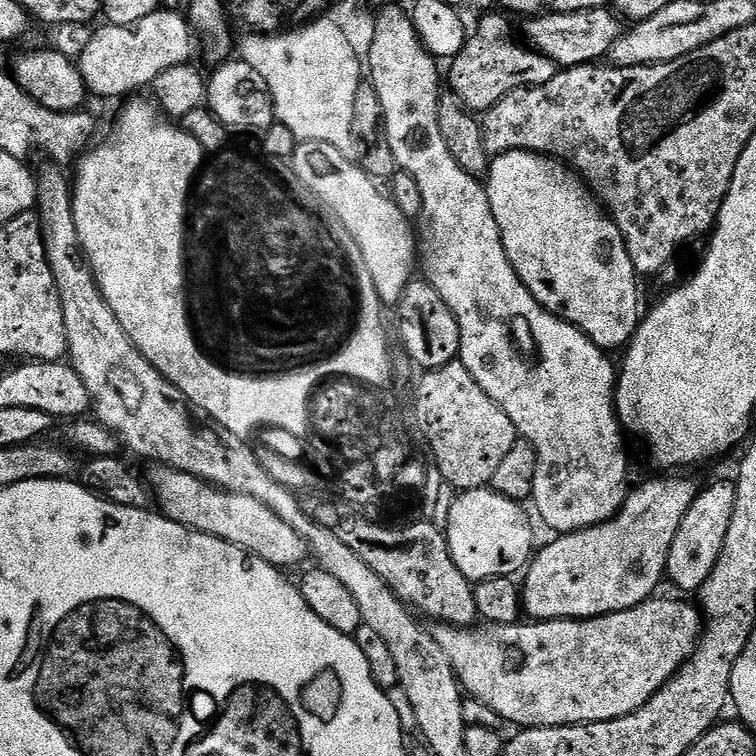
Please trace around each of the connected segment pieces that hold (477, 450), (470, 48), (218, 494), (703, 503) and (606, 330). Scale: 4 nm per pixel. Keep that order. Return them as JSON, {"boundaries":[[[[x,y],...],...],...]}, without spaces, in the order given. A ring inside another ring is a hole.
{"boundaries":[[[[458,358],[441,368],[429,368],[421,376],[424,377],[416,384],[414,428],[424,435],[424,440],[436,459],[436,468],[440,471],[441,478],[460,488],[461,493],[489,487],[499,464],[518,439],[514,422],[510,422],[510,418],[506,418],[506,410],[502,410],[502,406],[498,406],[498,402],[494,402],[494,398],[490,398],[490,394],[486,394],[486,390],[482,390],[478,382],[474,382],[474,374],[470,374],[470,370],[466,370],[466,366]]],[[[493,10],[479,17],[480,25],[474,28],[462,50],[446,68],[446,84],[451,95],[457,96],[461,104],[473,114],[489,112],[494,105],[502,102],[506,94],[519,88],[533,88],[550,82],[557,74],[557,66],[541,52],[534,52],[523,43],[516,44],[512,24],[507,15]]],[[[164,464],[149,469],[148,476],[146,472],[146,480],[150,485],[151,495],[155,503],[156,500],[160,503],[159,511],[169,520],[193,528],[195,532],[205,532],[222,538],[281,570],[288,570],[291,564],[302,563],[304,556],[309,555],[305,540],[293,528],[286,526],[286,522],[282,522],[282,518],[278,518],[278,514],[274,514],[270,506],[258,502],[258,498],[227,492],[225,488],[207,484],[194,474],[167,468]]],[[[731,479],[720,480],[705,492],[704,489],[697,491],[690,510],[686,510],[686,518],[682,518],[682,526],[678,526],[678,534],[674,534],[674,546],[670,546],[666,576],[669,581],[672,579],[674,587],[696,594],[706,578],[710,578],[710,570],[714,570],[718,554],[722,554],[722,542],[726,542],[726,533],[730,530],[735,493],[736,486]]],[[[522,150],[507,152],[489,163],[486,187],[490,210],[494,210],[506,254],[530,294],[534,294],[546,311],[573,324],[600,348],[623,349],[642,319],[640,292],[636,289],[638,274],[634,262],[630,262],[626,242],[616,221],[608,215],[592,189],[567,164],[561,164],[551,156]]]]}

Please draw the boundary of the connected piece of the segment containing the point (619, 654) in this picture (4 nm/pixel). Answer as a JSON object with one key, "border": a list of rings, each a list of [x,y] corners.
{"border":[[[649,598],[643,600],[638,606],[630,610],[622,610],[614,614],[599,616],[593,620],[541,620],[539,622],[517,622],[514,624],[502,624],[488,626],[485,632],[472,632],[471,627],[457,628],[451,624],[437,623],[431,629],[434,642],[442,646],[442,654],[452,663],[452,669],[456,671],[460,681],[460,687],[473,700],[480,700],[490,710],[494,710],[509,725],[520,724],[521,729],[526,728],[553,728],[554,726],[566,726],[567,724],[593,724],[603,720],[622,718],[634,710],[638,710],[655,692],[658,692],[667,680],[676,675],[676,671],[691,658],[696,644],[700,640],[702,631],[702,613],[695,603],[687,604],[684,600],[656,600]]]}

